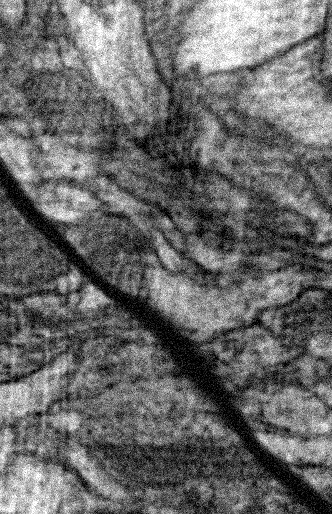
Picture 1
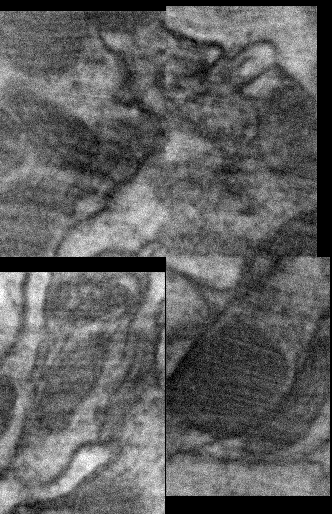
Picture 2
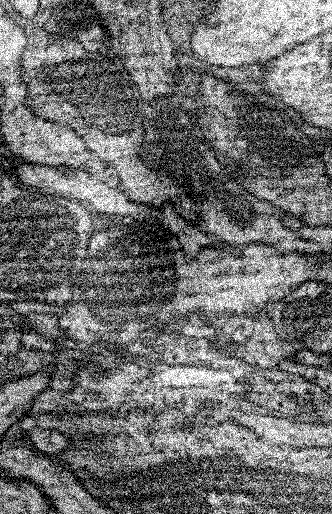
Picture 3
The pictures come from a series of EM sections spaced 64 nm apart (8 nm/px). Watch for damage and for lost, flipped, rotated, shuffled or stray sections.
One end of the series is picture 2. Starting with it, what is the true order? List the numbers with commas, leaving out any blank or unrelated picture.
2, 3, 1

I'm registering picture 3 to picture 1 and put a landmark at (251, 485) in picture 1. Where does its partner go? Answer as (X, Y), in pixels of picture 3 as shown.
(228, 492)

